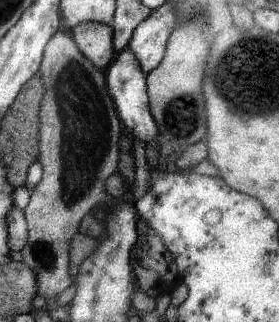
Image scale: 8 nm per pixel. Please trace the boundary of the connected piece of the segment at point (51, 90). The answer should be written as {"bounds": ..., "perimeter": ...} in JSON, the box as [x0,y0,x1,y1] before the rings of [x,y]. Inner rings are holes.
{"bounds":[21,27,124,300],"perimeter":[[[61,27],[50,37],[45,46],[40,67],[40,78],[44,82],[44,96],[40,106],[39,155],[43,175],[31,190],[30,202],[24,209],[28,226],[28,240],[21,253],[32,274],[36,276],[38,295],[46,300],[54,300],[62,290],[73,284],[73,276],[68,272],[70,264],[70,242],[72,236],[85,228],[91,210],[108,202],[106,178],[118,171],[120,160],[120,138],[124,131],[121,118],[110,94],[105,71],[98,69],[92,61],[83,56],[69,31]]]}

